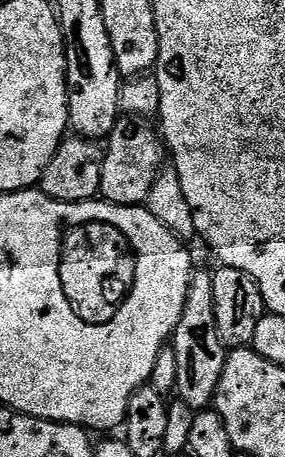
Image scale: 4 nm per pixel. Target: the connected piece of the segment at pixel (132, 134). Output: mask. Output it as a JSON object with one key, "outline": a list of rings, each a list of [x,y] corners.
{"outline":[[[134,116],[119,117],[109,137],[104,142],[101,197],[113,206],[141,206],[147,201],[154,182],[164,169],[164,143],[159,131],[149,126],[149,121]]]}

